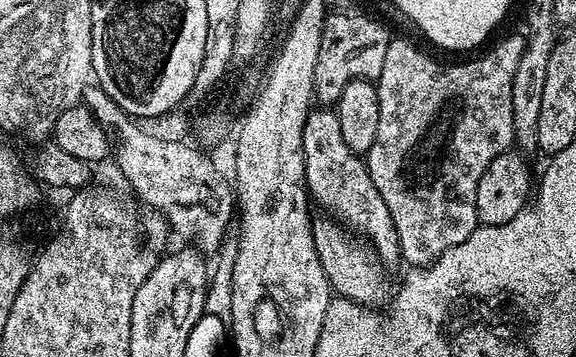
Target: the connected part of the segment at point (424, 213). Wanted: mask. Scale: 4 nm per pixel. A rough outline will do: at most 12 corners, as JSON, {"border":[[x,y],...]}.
{"border":[[526,36],[470,63],[390,38],[367,166],[424,269],[514,146]]}

